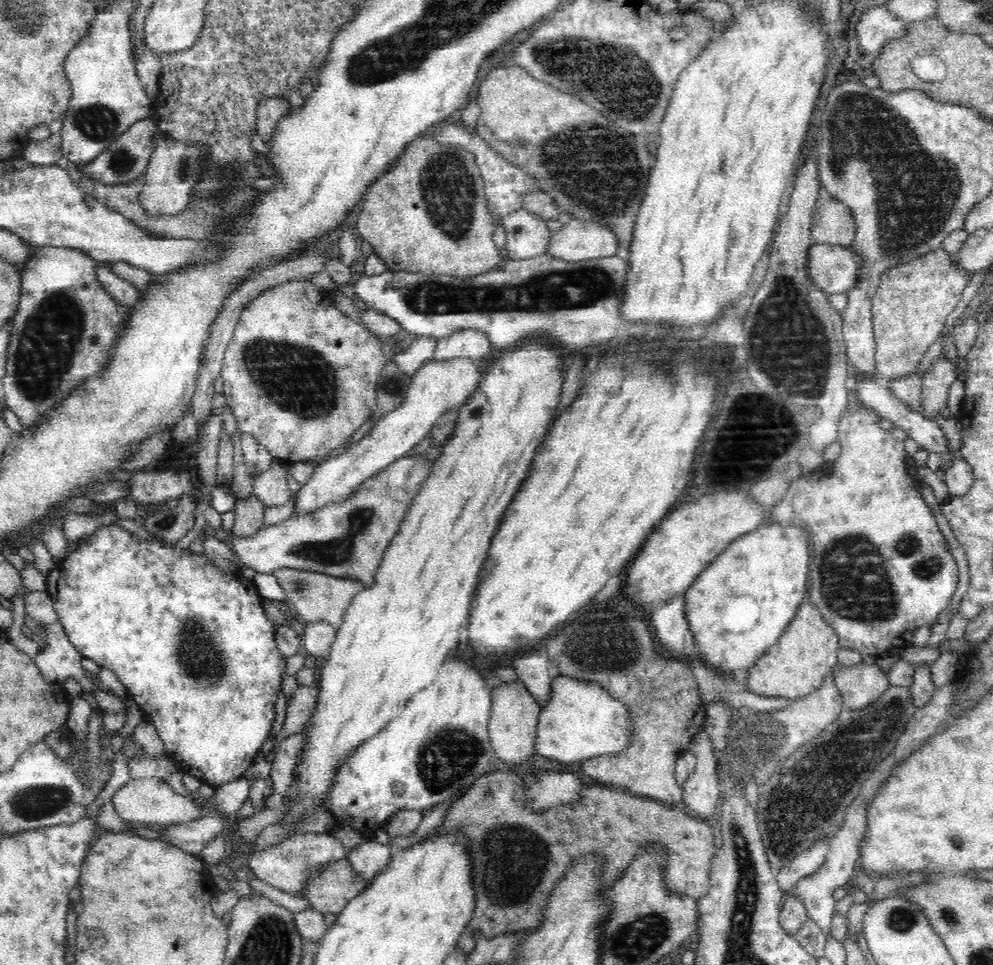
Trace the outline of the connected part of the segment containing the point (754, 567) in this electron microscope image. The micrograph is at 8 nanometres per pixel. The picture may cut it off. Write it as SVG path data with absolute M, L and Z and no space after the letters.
M767 521L760 528L730 542L685 592L686 617L706 663L726 677L733 671L752 668L770 646L779 642L792 618L796 617L796 610L806 600L809 569L810 535L798 526Z

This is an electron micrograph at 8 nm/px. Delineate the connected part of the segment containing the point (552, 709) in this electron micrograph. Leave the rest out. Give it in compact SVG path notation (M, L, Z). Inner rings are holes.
M558 676L549 682L550 698L537 714L533 754L571 764L623 749L631 735L628 711L597 684Z

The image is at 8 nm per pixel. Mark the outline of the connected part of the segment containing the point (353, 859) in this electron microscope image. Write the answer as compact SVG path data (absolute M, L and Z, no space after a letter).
M366 839L357 847L347 852L347 861L350 868L357 872L362 880L371 880L375 874L389 861L392 848Z

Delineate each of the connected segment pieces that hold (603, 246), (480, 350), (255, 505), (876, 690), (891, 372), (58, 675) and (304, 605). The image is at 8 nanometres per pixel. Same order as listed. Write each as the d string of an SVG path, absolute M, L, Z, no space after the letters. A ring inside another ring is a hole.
M570 220L558 232L551 233L545 254L562 262L614 256L617 254L617 240L609 230L596 222Z
M464 327L439 338L433 357L424 361L413 372L405 399L400 403L400 406L381 416L368 436L350 445L346 450L330 456L315 468L308 482L301 485L300 490L294 496L295 505L293 514L311 513L326 503L349 497L356 490L356 487L359 487L364 481L367 481L376 473L388 468L388 465L409 454L416 444L427 438L427 435L434 428L436 421L445 412L448 412L452 408L460 407L466 402L471 392L475 389L477 382L481 379L477 363L488 356L490 346L490 335L482 329L478 329L478 327Z
M250 494L245 499L235 501L234 523L231 530L238 537L253 535L264 526L264 512L267 506L256 497Z
M873 661L852 666L838 664L831 673L843 699L843 707L854 711L880 699L889 686L887 675Z
M942 248L881 272L880 284L871 300L876 370L880 380L886 383L915 372L919 358L935 343L973 275Z
M58 620L54 624L45 625L45 628L44 644L34 659L43 678L60 684L67 679L74 679L81 684L83 694L95 704L94 694L103 686L82 668L83 658L68 639L62 623Z
M284 568L276 570L273 575L286 593L285 602L300 622L307 624L324 621L331 624L336 631L340 629L351 600L365 588L356 580L336 578L318 572Z

